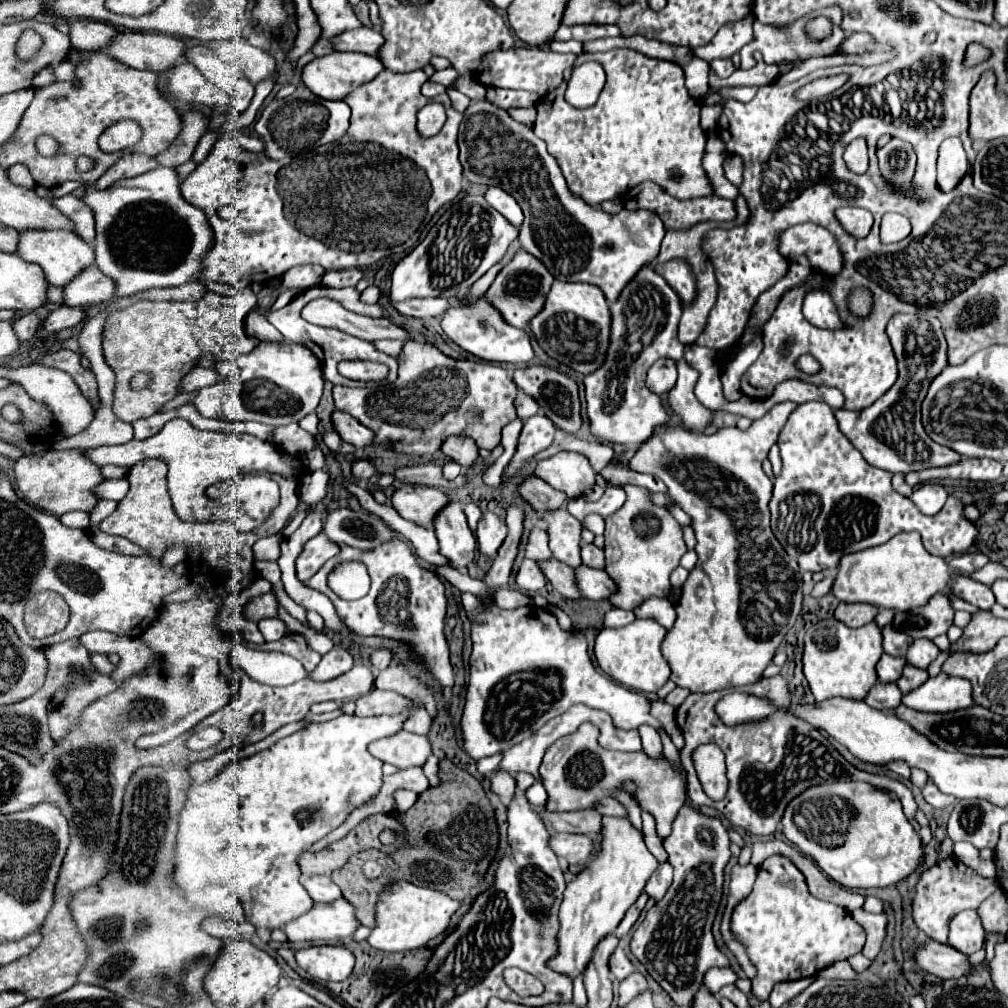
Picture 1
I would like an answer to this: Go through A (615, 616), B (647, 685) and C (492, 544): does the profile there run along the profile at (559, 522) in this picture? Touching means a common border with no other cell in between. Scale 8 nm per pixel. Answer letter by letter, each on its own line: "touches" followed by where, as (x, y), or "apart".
A: apart
B: apart
C: apart

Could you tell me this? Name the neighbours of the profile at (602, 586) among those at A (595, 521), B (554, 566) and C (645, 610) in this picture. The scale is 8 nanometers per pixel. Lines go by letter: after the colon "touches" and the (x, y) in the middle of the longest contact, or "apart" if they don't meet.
A: apart
B: touches (577, 584)
C: apart

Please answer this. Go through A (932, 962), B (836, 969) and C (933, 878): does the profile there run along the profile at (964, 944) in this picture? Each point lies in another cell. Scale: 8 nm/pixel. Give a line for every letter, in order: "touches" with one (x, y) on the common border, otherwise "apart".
A: touches (956, 949)
B: apart
C: touches (953, 918)

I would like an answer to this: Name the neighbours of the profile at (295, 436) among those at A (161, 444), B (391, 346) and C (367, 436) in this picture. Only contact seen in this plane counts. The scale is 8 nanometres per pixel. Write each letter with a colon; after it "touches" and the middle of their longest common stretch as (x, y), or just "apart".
A: touches (284, 449)
B: apart
C: apart

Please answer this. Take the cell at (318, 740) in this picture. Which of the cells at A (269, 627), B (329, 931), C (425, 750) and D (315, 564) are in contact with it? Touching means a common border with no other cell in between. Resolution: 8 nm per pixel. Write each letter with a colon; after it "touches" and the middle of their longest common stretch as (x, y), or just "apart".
A: apart
B: touches (299, 916)
C: touches (378, 739)
D: apart

